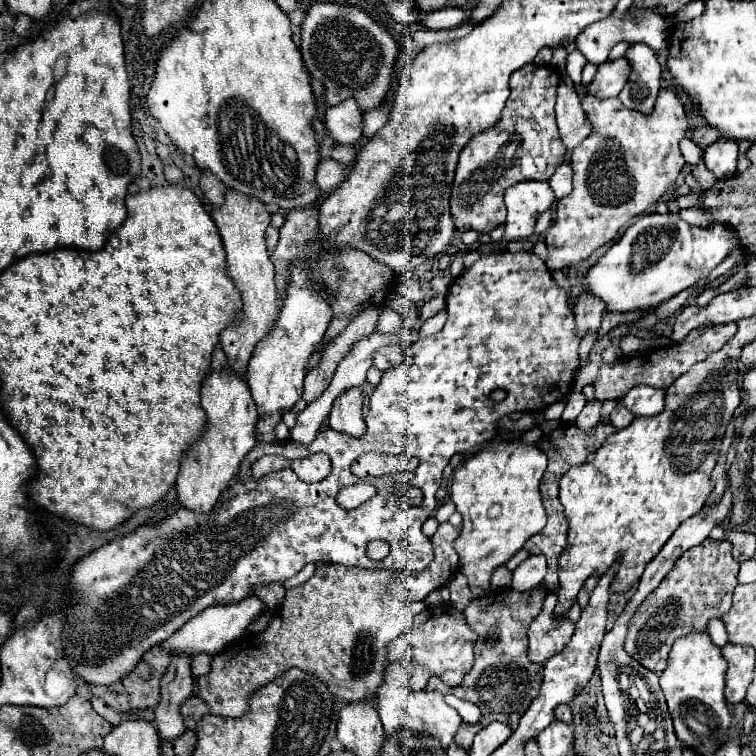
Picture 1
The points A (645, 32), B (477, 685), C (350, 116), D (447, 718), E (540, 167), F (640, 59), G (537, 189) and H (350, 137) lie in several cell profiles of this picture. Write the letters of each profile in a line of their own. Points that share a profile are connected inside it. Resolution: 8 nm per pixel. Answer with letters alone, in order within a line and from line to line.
A
B
C H
D
E
F
G

